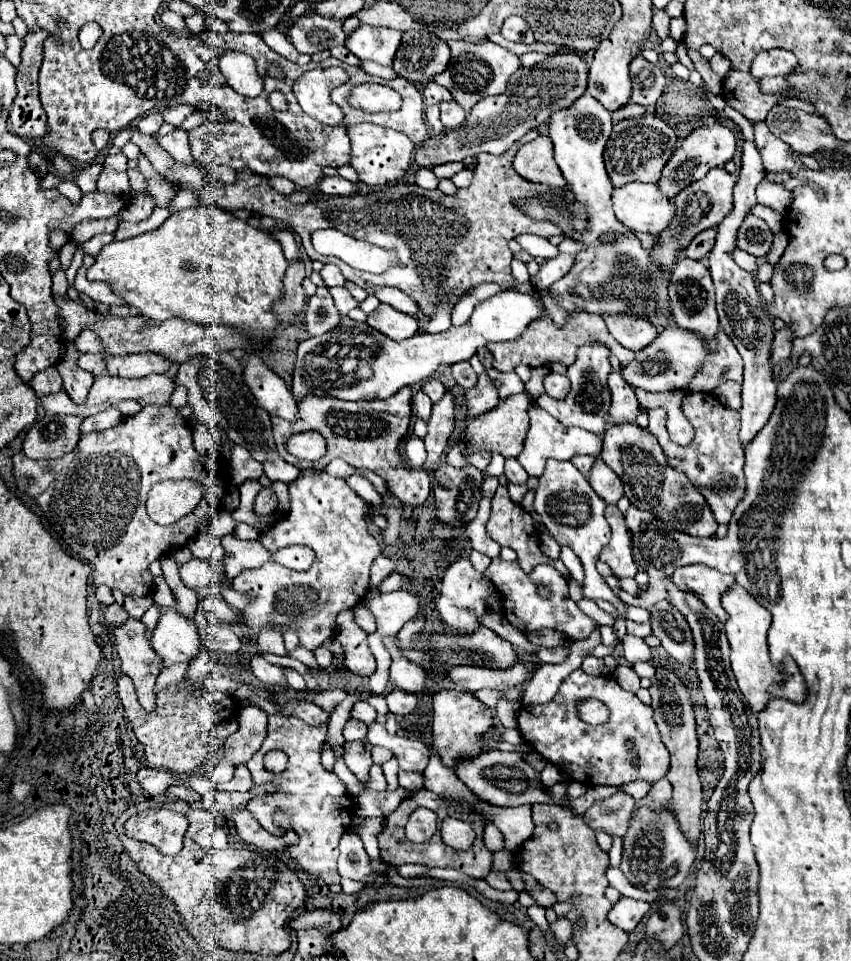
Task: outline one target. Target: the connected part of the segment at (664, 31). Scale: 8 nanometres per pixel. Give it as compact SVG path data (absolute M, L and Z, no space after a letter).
M655 9L652 18L652 25L661 40L670 36L670 20L671 17L664 9Z

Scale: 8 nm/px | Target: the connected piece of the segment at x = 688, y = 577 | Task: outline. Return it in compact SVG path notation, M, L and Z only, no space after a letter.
M688 565L688 567L678 567L674 571L674 583L682 591L692 591L700 595L704 605L716 613L716 617L724 623L726 621L726 611L720 605L720 595L728 585L734 583L732 575L724 575L716 569L710 569L706 565Z

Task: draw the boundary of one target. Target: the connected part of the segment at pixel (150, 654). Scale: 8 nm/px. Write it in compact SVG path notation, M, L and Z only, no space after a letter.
M128 619L124 625L114 629L116 651L122 661L122 671L132 677L138 693L138 701L146 711L156 709L156 693L154 685L160 669L160 657L150 645L148 629L144 629L142 621Z

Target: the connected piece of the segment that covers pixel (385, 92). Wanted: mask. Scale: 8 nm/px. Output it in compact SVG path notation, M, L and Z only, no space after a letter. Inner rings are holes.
M364 83L364 85L358 85L352 91L350 105L358 107L362 111L368 111L368 113L396 111L396 109L400 109L402 99L390 87L382 87L382 85L374 85L374 83Z

